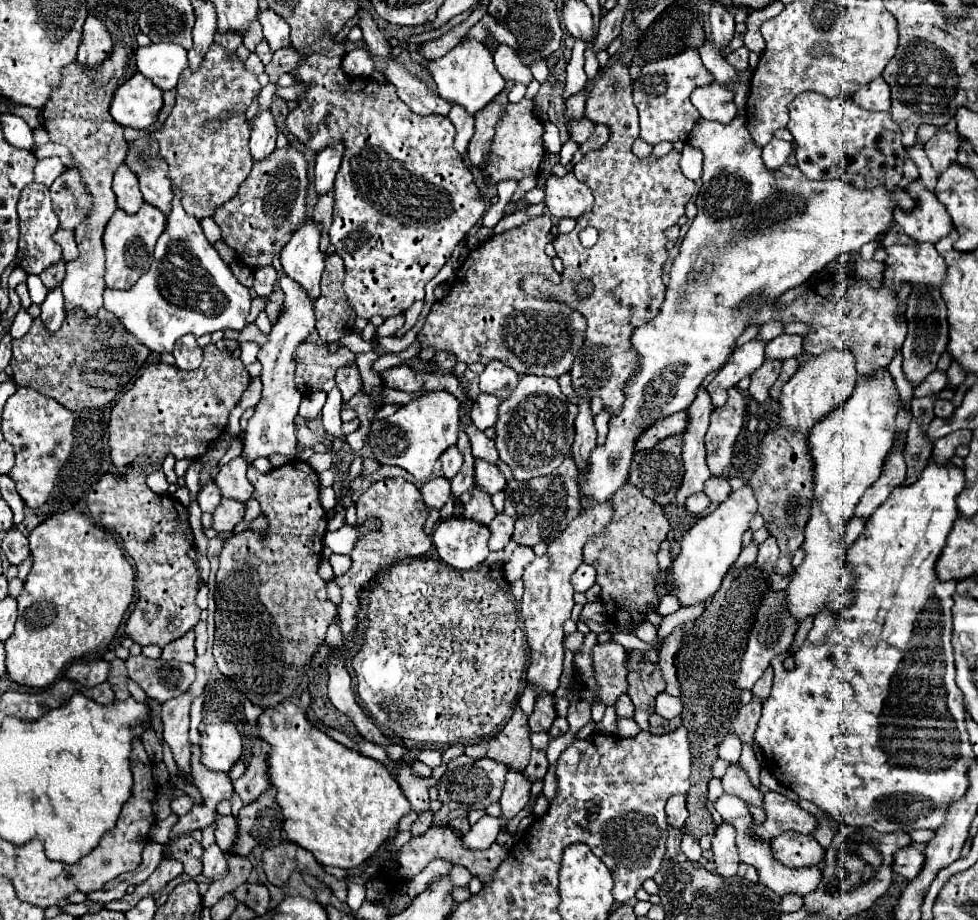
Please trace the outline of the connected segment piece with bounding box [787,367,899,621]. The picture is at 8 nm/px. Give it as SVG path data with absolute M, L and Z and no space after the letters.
M879 367L857 377L855 389L845 401L845 411L843 405L839 405L811 429L809 447L815 459L815 499L811 519L803 531L803 549L807 557L803 565L795 569L793 581L787 587L789 611L799 621L807 615L817 615L827 603L831 603L837 611L843 611L843 607L849 607L851 603L851 595L843 595L851 583L843 581L847 569L841 535L845 533L845 525L853 517L853 509L865 489L879 479L885 457L893 447L897 399L899 391L889 367Z

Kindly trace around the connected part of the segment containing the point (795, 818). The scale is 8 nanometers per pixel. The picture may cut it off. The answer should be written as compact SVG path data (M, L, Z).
M771 791L765 793L765 815L767 821L763 825L751 825L751 831L755 837L761 839L773 839L785 831L799 831L805 835L811 835L817 821L815 817L799 807L799 803L787 799L783 793Z

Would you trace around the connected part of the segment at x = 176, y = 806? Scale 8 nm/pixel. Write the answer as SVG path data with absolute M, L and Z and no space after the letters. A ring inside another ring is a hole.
M181 795L181 797L177 797L177 799L171 801L171 809L177 815L185 815L187 811L191 811L193 805L195 805L195 799L189 797L189 795Z

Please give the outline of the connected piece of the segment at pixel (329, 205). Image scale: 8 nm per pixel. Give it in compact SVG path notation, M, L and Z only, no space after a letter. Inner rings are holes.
M331 189L329 193L321 195L317 205L315 205L315 219L319 219L323 223L323 235L321 235L321 251L325 251L329 247L329 227L333 223L333 205L335 205L335 191Z

